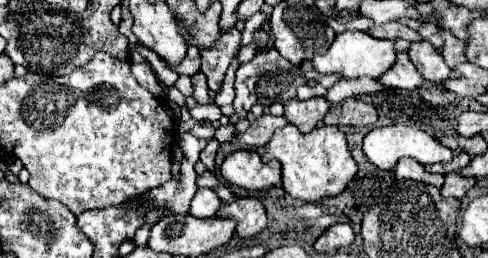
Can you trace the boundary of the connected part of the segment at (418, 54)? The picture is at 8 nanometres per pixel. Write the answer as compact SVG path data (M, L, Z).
M416 42L416 44L412 44L408 54L410 54L414 66L420 70L420 74L426 80L434 82L434 84L442 84L448 78L458 78L458 74L452 68L446 66L442 54L436 52L430 42Z

